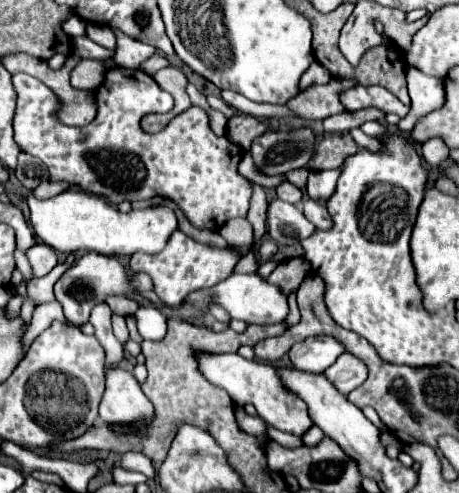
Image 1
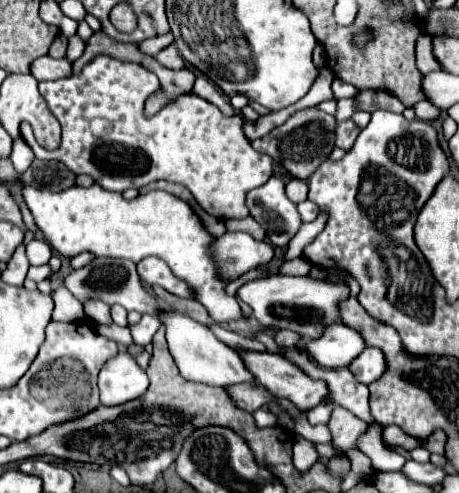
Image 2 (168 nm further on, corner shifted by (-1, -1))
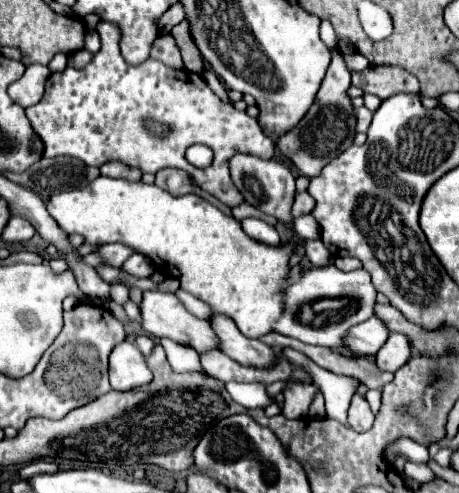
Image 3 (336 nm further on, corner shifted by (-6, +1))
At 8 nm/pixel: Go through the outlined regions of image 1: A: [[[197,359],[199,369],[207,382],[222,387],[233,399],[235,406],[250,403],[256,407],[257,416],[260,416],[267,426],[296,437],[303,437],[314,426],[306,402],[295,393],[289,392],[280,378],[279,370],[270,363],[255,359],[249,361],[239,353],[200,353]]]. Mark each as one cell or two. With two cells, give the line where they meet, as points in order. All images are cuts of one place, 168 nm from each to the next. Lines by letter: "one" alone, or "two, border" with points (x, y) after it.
A: one

